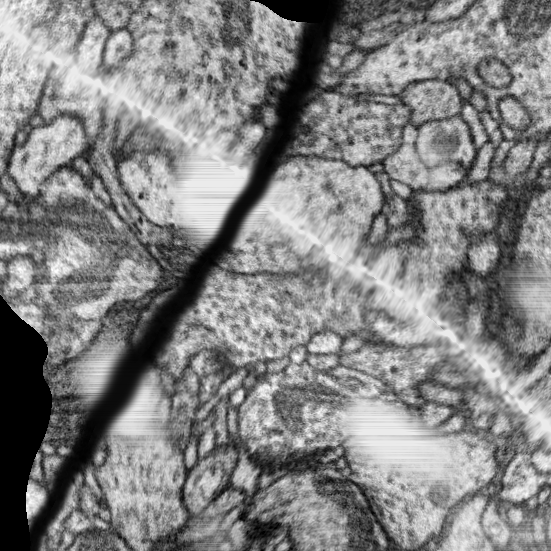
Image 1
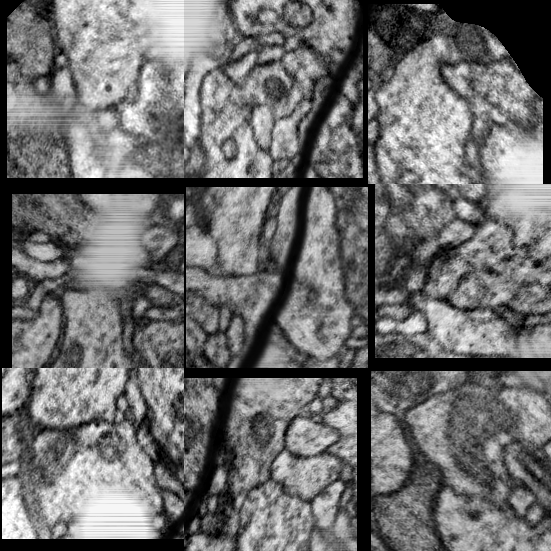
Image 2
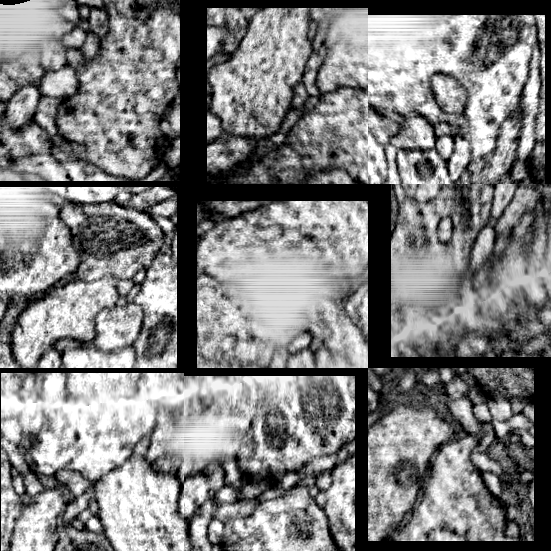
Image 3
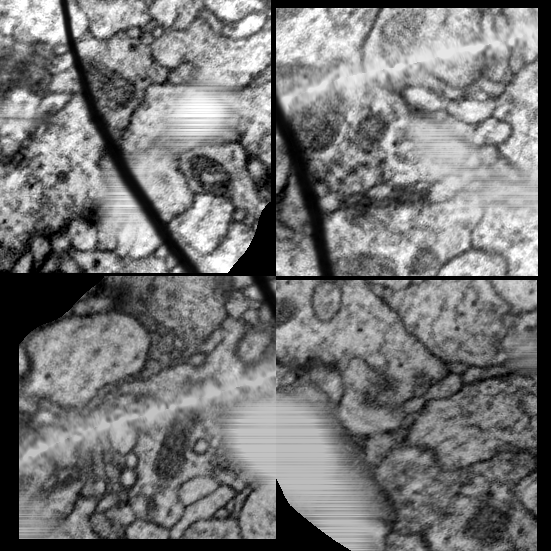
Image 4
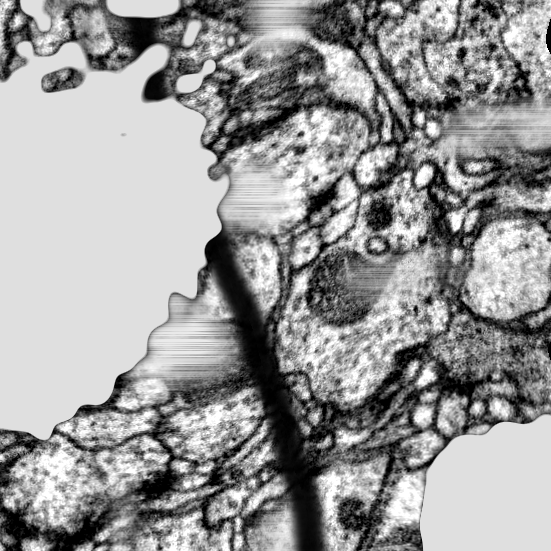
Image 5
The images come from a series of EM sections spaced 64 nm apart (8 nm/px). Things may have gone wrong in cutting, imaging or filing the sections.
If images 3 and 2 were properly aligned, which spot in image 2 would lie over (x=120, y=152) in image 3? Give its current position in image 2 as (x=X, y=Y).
(x=468, y=287)

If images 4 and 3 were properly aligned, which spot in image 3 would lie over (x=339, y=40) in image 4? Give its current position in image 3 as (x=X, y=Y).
(x=345, y=494)

